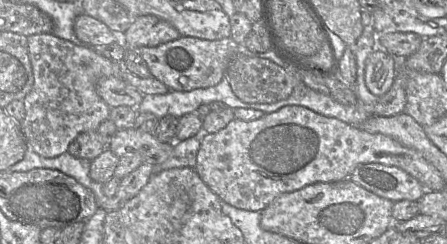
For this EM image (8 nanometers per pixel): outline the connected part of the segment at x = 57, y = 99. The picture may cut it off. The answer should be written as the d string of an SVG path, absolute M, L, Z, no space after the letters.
M52 33L27 36L27 43L34 82L31 91L23 99L25 117L20 127L27 145L42 157L53 158L67 152L70 143L79 134L97 131L101 123L110 118L111 107L96 92L99 78L117 77L143 95L170 91L153 76L136 76L123 66L123 62L115 62L96 50L78 46Z

